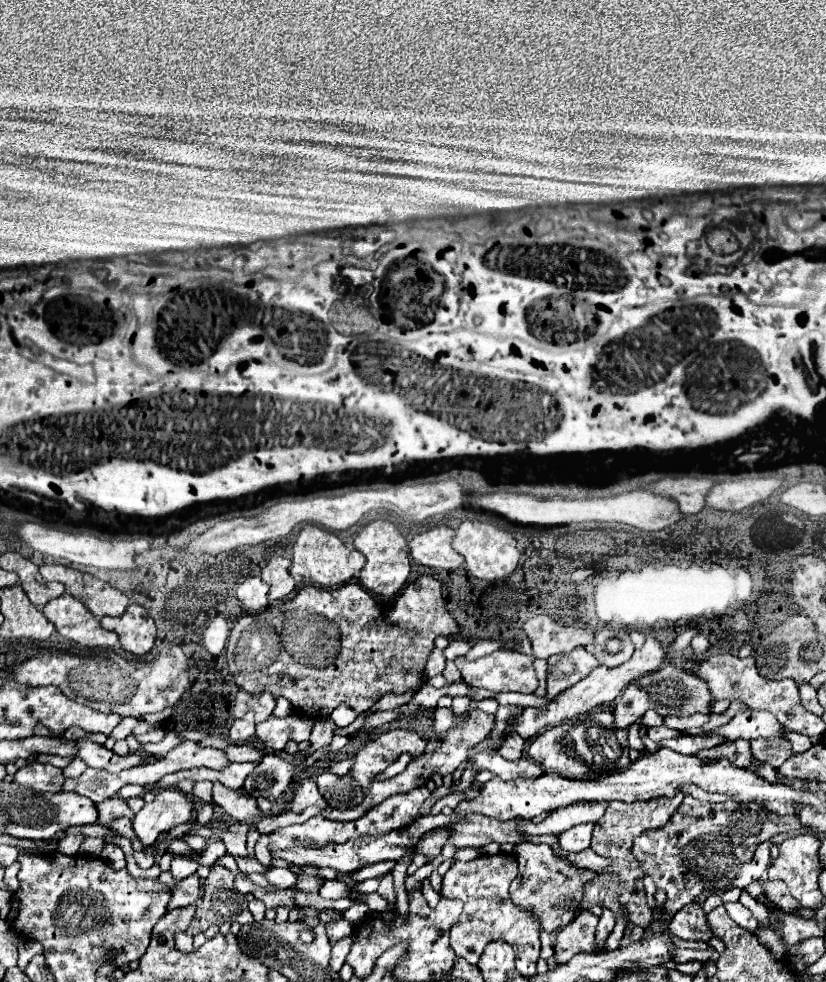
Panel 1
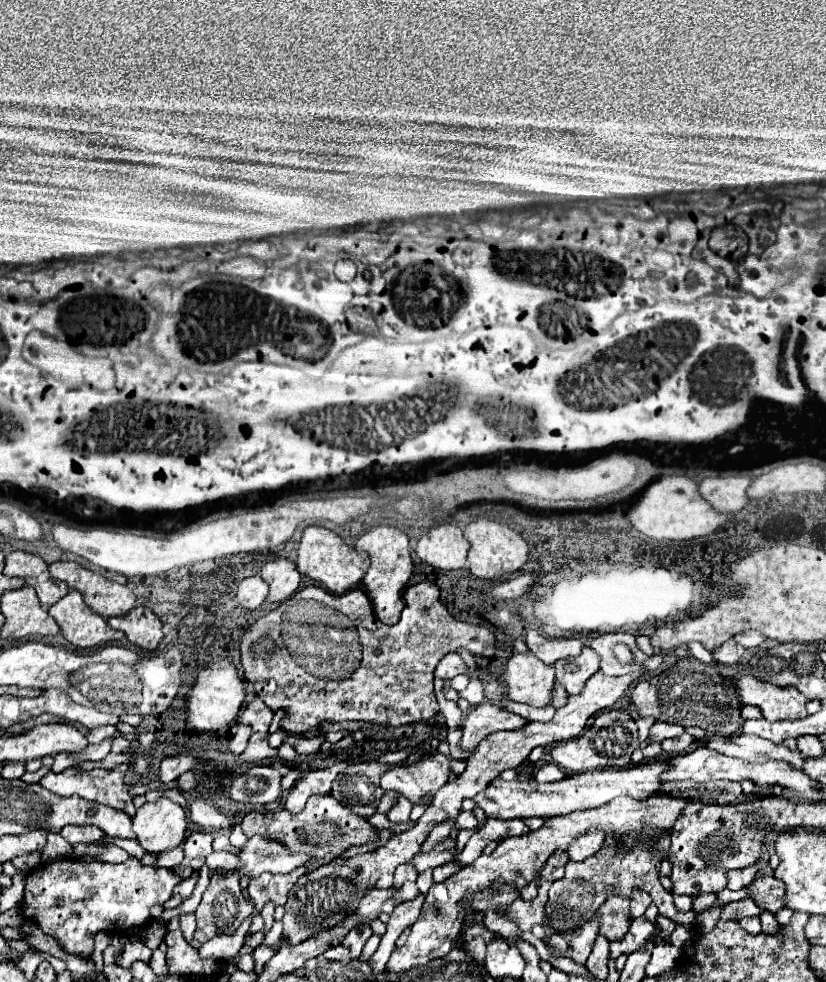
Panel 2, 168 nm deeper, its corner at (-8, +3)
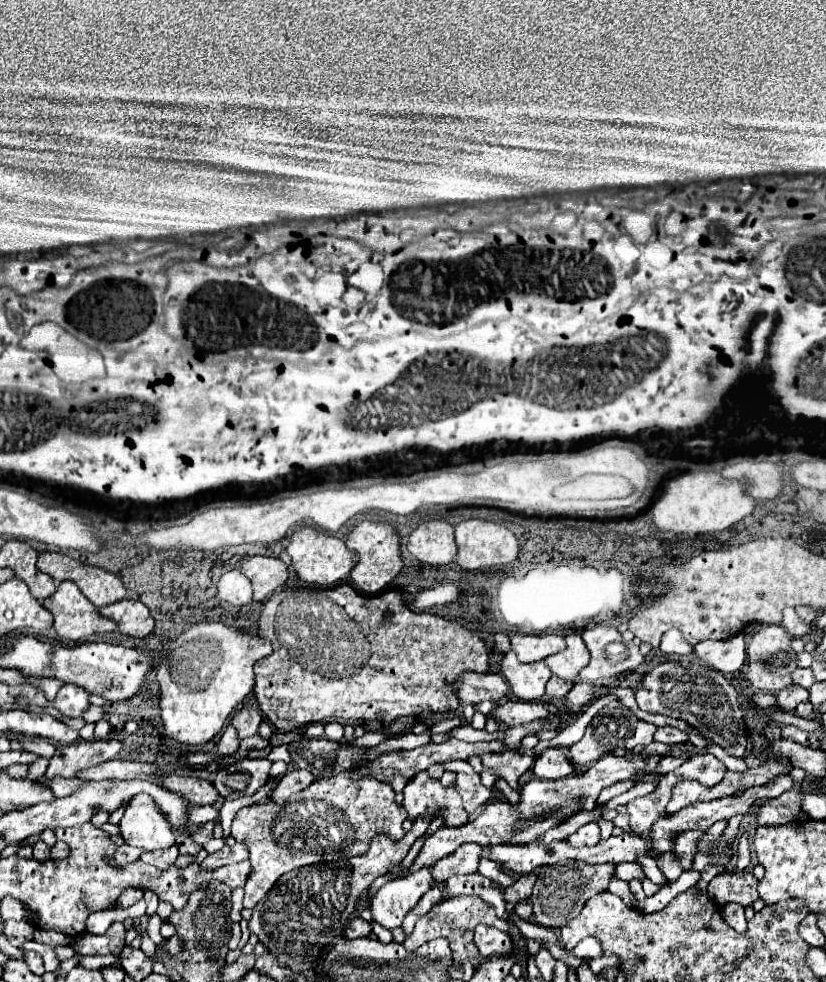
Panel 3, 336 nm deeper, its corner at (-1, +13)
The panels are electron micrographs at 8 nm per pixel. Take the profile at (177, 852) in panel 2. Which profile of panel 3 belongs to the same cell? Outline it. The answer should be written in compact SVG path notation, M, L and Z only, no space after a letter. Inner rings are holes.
M121 845L117 855L115 855L115 861L119 865L127 865L127 863L133 863L135 859L139 859L144 853L143 849L137 849L137 847L129 847L129 845Z

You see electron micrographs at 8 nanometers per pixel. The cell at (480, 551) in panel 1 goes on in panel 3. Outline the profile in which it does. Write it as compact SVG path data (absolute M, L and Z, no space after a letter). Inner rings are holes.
M465 519L455 525L455 539L459 545L457 565L465 571L487 571L497 565L507 565L517 559L519 543L517 537L503 525L487 519Z

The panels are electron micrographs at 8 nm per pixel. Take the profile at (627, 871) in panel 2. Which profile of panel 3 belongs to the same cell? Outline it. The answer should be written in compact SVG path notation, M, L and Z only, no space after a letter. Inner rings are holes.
M577 861L571 865L545 865L545 867L539 867L535 873L539 875L533 887L533 895L531 895L535 921L545 927L555 929L555 927L565 925L569 919L577 917L589 897L607 889L611 877L615 875L615 863L589 865L589 863Z

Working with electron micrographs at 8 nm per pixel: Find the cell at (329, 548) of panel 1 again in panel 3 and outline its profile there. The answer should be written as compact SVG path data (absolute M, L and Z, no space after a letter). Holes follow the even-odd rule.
M309 525L299 527L291 535L291 543L287 545L287 553L291 555L291 561L293 561L293 567L295 567L297 575L299 575L299 579L303 579L303 581L307 581L311 585L317 585L317 587L331 587L331 585L347 581L351 569L357 563L355 553L351 549L347 549L343 539L325 535L325 533L313 529Z

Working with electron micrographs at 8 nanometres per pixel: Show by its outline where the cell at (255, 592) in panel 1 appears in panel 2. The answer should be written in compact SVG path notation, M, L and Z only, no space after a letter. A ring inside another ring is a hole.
M248 577L244 579L240 585L238 585L238 591L236 591L236 601L248 609L248 611L254 611L258 609L264 599L268 595L268 585L262 581L262 577Z

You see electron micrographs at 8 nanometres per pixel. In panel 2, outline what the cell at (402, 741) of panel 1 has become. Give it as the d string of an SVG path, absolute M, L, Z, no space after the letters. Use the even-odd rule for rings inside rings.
M438 753L412 765L396 765L382 775L380 787L384 791L394 789L402 793L408 801L412 801L412 805L432 803L434 793L448 781L448 775L448 757L444 753Z

